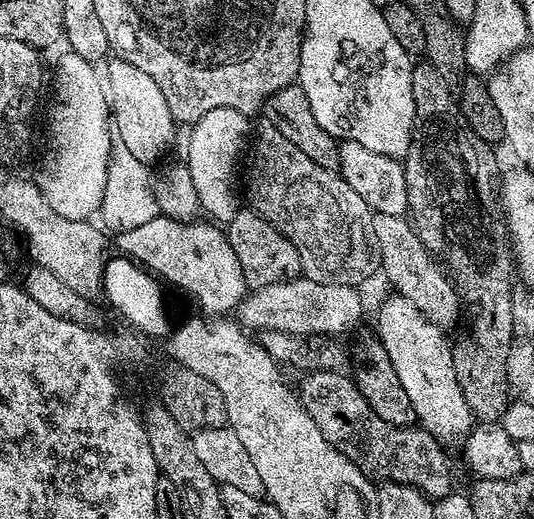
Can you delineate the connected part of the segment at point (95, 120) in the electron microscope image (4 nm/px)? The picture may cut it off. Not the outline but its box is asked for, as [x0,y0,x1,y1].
[39,53,115,220]

